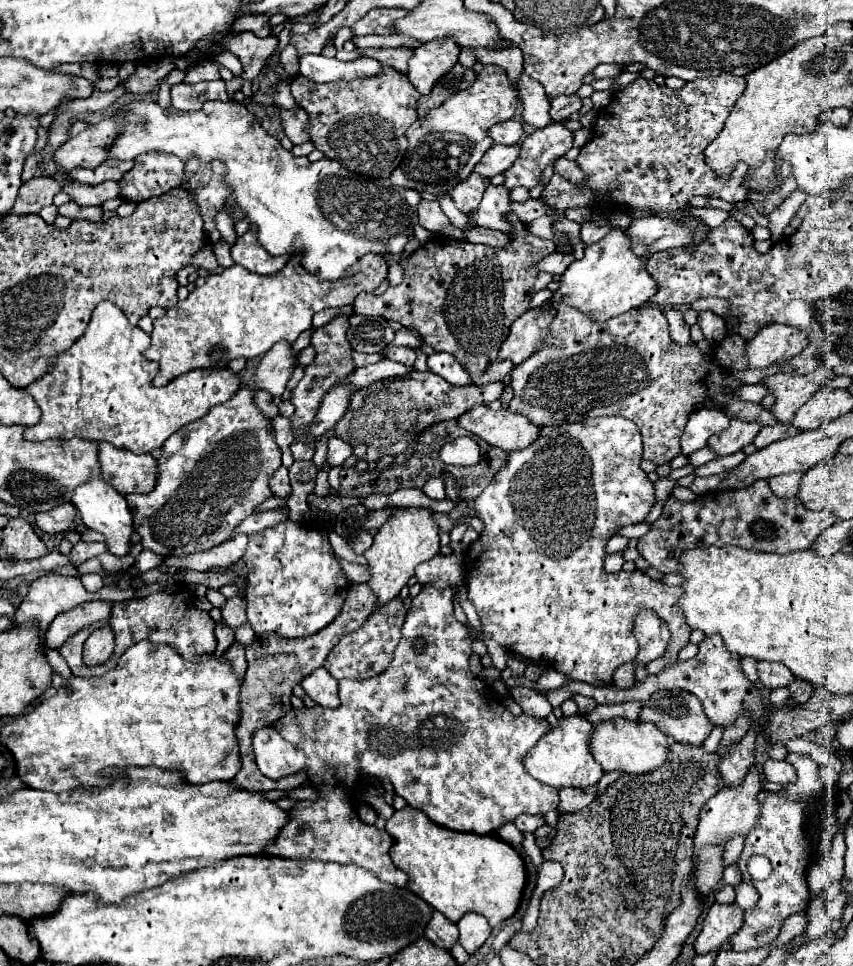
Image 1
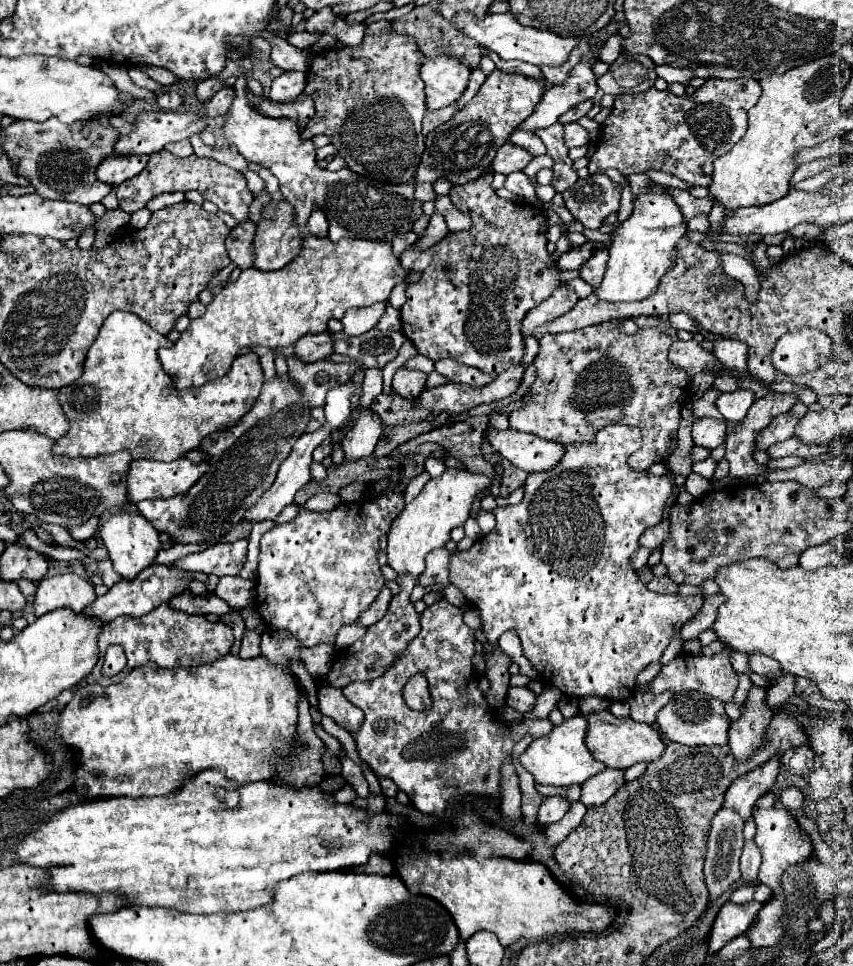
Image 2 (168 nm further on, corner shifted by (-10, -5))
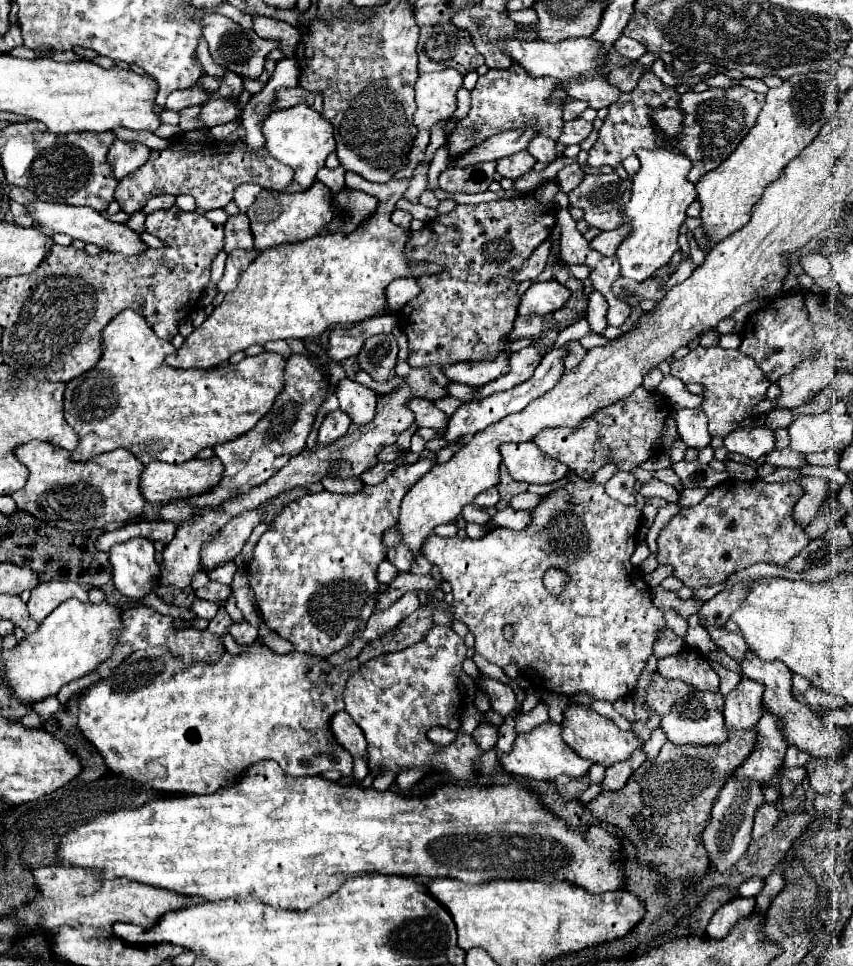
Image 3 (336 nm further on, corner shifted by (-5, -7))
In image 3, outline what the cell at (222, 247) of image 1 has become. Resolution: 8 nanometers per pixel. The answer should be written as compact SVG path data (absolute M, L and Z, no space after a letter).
M238 213L228 217L224 225L226 233L226 245L224 251L230 253L232 249L252 249L254 247L254 235L250 235L250 221L246 219L246 213Z

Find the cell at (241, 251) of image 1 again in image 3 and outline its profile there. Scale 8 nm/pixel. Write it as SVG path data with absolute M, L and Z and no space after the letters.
M316 181L310 189L300 193L282 193L282 191L262 189L258 199L246 211L252 233L254 233L254 247L260 251L266 251L282 243L296 243L296 241L304 241L308 237L326 233L326 225L334 217L334 207L330 207L332 197L334 197L332 191L320 181Z

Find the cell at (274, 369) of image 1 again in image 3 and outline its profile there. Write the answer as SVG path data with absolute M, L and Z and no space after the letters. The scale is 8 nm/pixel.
M382 315L382 317L372 317L360 323L354 323L350 329L334 329L330 333L330 349L326 353L334 361L342 361L352 355L358 355L358 351L362 349L362 343L368 337L392 333L394 325L396 325L396 319L392 315Z

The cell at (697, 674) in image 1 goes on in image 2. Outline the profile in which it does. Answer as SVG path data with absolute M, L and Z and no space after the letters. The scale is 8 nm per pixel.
M725 647L721 653L717 655L677 655L673 661L669 661L667 665L663 665L663 669L657 673L657 677L653 681L649 681L649 693L663 693L663 691L671 691L671 693L679 693L679 691L703 691L715 699L721 699L723 703L731 703L735 689L739 685L737 673L731 665L731 649Z

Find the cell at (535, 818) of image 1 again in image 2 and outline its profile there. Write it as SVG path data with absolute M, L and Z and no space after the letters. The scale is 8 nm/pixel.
M547 797L543 801L543 805L539 807L539 825L551 825L557 823L559 819L563 819L563 815L569 811L569 803L563 797Z

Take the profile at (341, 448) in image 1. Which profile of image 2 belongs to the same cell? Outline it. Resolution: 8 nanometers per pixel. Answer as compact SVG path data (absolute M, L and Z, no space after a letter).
M363 409L355 421L355 427L343 437L345 459L363 459L373 455L373 449L381 437L379 417L371 409Z

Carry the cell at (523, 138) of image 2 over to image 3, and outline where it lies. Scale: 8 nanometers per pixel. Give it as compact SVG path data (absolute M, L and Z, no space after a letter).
M536 135L530 145L528 145L528 151L530 155L536 157L536 161L542 161L542 163L552 163L554 159L558 159L558 151L556 151L556 143L544 135Z

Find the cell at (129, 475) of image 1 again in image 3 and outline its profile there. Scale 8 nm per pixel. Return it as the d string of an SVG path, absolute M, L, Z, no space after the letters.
M214 455L210 459L190 459L180 465L168 465L162 461L152 461L146 465L140 481L142 495L150 503L170 503L176 499L190 499L200 493L210 491L222 479L222 461Z

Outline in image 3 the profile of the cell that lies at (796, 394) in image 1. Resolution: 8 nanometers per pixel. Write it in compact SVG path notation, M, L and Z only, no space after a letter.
M742 427L724 439L724 447L732 453L758 461L774 449L774 431L768 427Z

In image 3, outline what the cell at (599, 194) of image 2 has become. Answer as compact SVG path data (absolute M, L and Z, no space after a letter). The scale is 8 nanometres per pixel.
M586 175L570 193L570 207L582 209L584 221L600 231L622 225L622 207L630 201L630 179L610 175Z

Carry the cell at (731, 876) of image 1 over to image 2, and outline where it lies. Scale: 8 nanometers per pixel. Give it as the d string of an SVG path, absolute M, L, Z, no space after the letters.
M745 841L743 855L741 855L741 877L743 877L743 881L755 883L759 865L761 865L761 853L759 853L755 841Z

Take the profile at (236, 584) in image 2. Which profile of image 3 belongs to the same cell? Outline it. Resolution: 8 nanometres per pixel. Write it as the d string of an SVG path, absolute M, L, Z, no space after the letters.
M212 581L206 587L202 587L202 589L196 591L196 599L204 599L204 601L214 601L214 603L226 605L230 593L232 593L232 589L228 585L222 585L222 583Z

